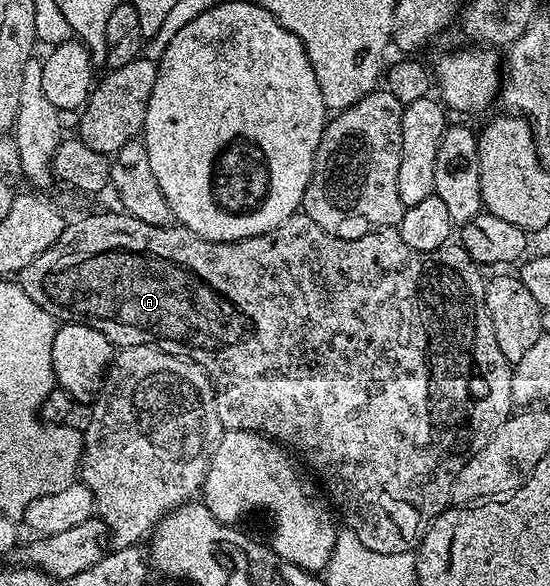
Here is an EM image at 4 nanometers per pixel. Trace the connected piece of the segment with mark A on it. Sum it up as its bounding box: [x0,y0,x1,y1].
[19,210,515,554]

